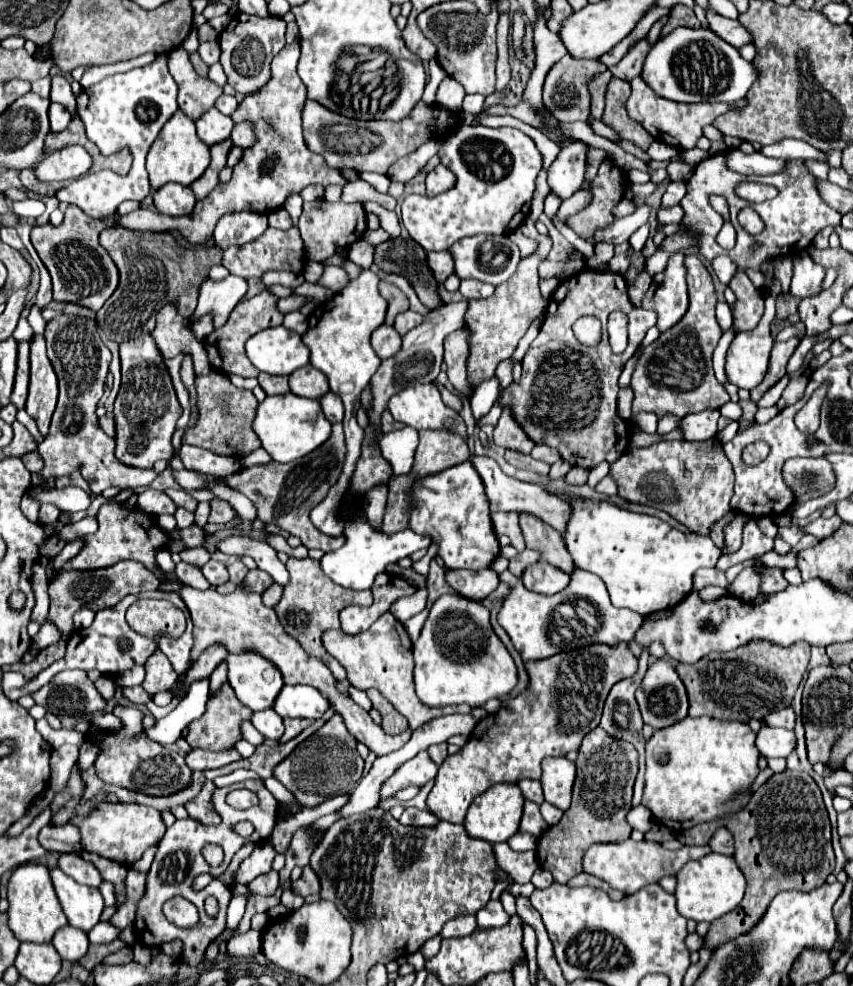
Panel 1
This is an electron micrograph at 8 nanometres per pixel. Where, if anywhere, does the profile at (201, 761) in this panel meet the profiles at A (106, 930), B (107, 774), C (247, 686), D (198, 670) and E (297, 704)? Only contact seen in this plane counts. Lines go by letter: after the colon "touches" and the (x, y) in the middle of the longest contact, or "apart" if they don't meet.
A: apart
B: touches (187, 764)
C: apart
D: apart
E: apart

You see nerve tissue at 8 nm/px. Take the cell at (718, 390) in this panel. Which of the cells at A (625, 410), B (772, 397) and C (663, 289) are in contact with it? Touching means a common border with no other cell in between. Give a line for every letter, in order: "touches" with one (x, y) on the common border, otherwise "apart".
A: touches (632, 399)
B: apart
C: touches (687, 293)

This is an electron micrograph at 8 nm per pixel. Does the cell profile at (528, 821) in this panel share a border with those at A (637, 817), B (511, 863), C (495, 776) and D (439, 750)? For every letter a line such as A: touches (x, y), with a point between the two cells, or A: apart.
A: apart
B: apart
C: apart
D: apart

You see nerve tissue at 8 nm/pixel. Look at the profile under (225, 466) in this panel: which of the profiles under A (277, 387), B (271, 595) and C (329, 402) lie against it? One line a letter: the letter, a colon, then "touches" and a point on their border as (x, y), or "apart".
A: apart
B: apart
C: apart

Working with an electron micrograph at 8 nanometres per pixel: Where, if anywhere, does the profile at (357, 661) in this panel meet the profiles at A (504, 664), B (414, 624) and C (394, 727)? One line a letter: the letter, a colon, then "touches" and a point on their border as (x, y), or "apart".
A: touches (416, 693)
B: touches (406, 633)
C: touches (391, 703)

